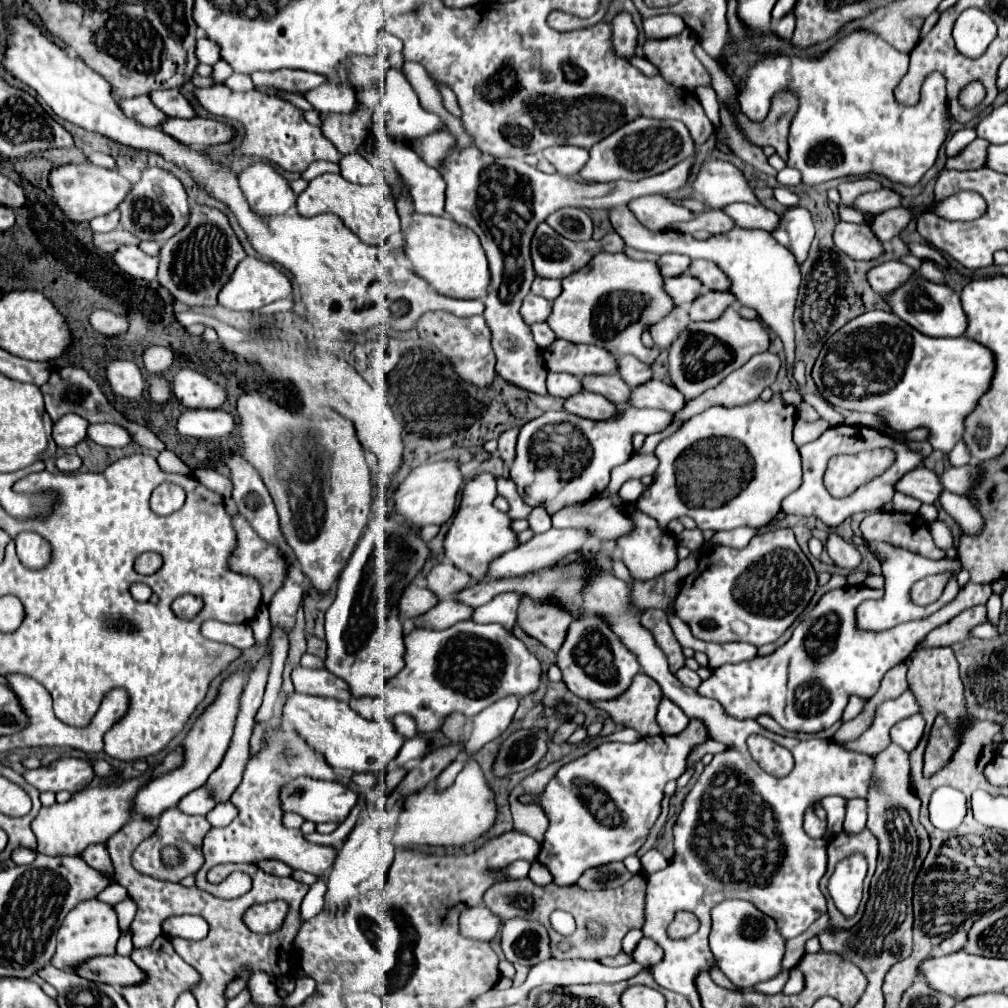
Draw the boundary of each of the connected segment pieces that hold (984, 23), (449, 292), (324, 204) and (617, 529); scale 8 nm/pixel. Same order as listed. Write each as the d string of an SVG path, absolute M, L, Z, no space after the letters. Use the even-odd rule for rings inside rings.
M967 8L957 18L953 28L957 50L971 58L979 58L995 40L995 36L997 36L995 22L979 8Z
M415 214L411 228L405 232L405 254L413 262L417 276L427 280L439 294L449 298L483 298L487 296L487 288L491 282L491 272L487 264L487 256L479 244L479 238L471 228L465 228L461 224L455 224L451 218L439 218L439 216L423 216Z
M321 174L313 178L307 190L299 194L297 212L301 216L317 216L317 214L333 212L345 222L349 230L353 230L367 244L383 244L387 236L401 230L401 222L395 210L393 190L385 178L383 182L377 182L377 184L359 186L359 184L347 182L341 174Z
M589 500L583 504L567 506L553 516L555 528L589 528L593 530L595 538L599 540L611 540L625 536L633 530L633 520L627 516L621 516L613 500Z

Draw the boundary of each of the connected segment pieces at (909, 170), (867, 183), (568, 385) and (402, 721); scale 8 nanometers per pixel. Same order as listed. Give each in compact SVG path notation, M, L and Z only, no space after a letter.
M855 30L851 36L837 42L825 56L807 60L795 56L767 56L749 70L747 88L741 92L741 112L759 122L767 116L771 96L783 88L791 88L799 96L799 112L795 114L789 130L789 151L787 166L803 174L803 184L815 186L833 178L843 176L863 176L863 174L845 174L845 172L869 172L887 176L893 182L913 186L921 176L935 164L937 152L947 138L953 118L949 118L947 96L945 96L945 78L939 72L933 72L928 80L929 87L922 87L919 102L915 106L899 104L893 96L895 82L909 68L909 54L903 54L889 46L873 32Z
M857 178L857 180L847 180L839 184L839 194L841 194L841 204L851 206L861 194L879 190L881 182L875 178Z
M549 372L549 376L547 376L547 390L553 396L569 398L569 396L573 396L577 392L583 392L583 384L581 384L581 378L577 378L577 376Z
M399 714L393 718L393 724L395 724L395 730L399 734L403 734L405 738L413 738L417 736L417 724L415 724L415 718L413 716L407 716L407 714Z

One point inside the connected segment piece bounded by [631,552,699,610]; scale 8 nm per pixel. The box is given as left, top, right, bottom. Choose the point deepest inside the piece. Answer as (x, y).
(657, 593)

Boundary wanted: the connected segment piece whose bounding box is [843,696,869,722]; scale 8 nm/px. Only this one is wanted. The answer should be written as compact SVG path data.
M851 696L851 698L849 698L849 704L847 704L845 712L843 712L843 722L849 722L849 720L853 720L855 716L859 716L859 714L863 712L863 708L865 708L867 702L869 702L869 698Z

